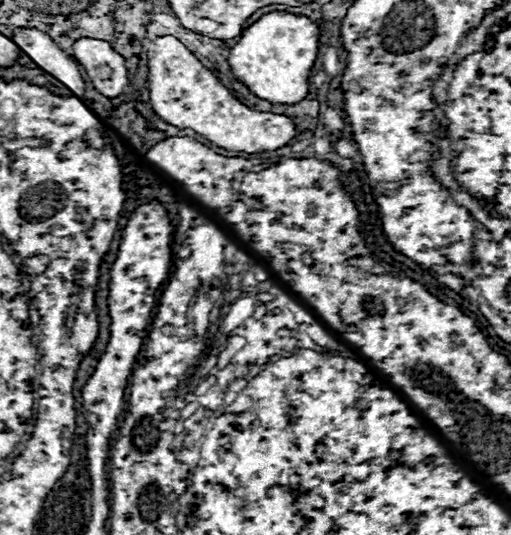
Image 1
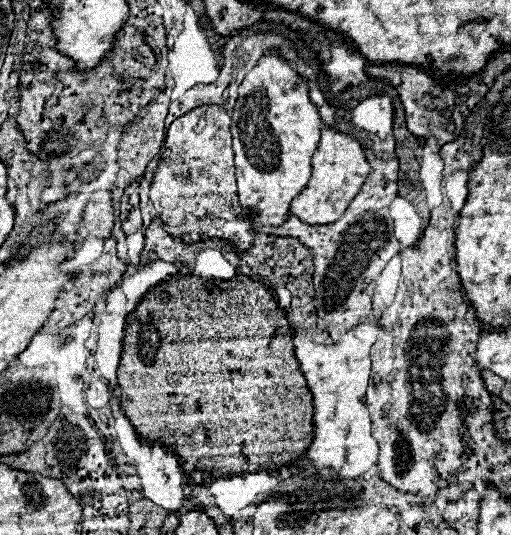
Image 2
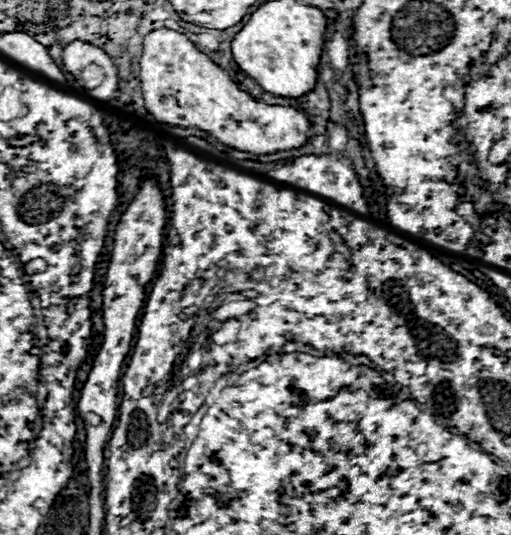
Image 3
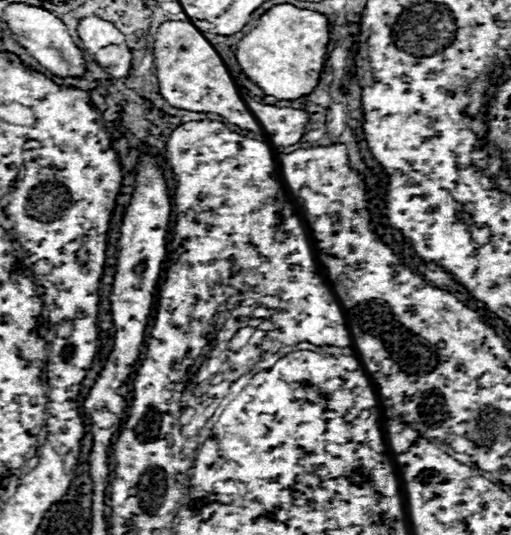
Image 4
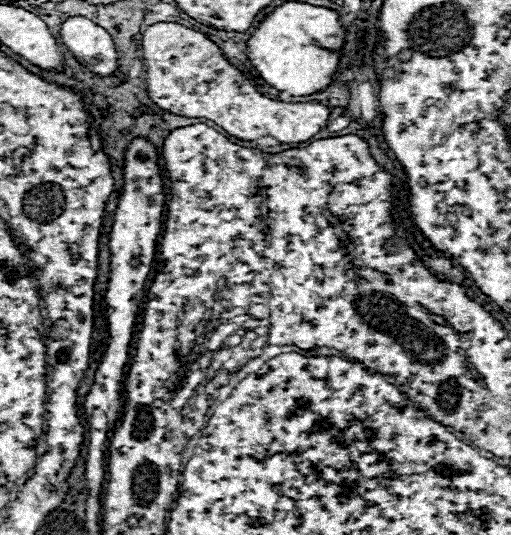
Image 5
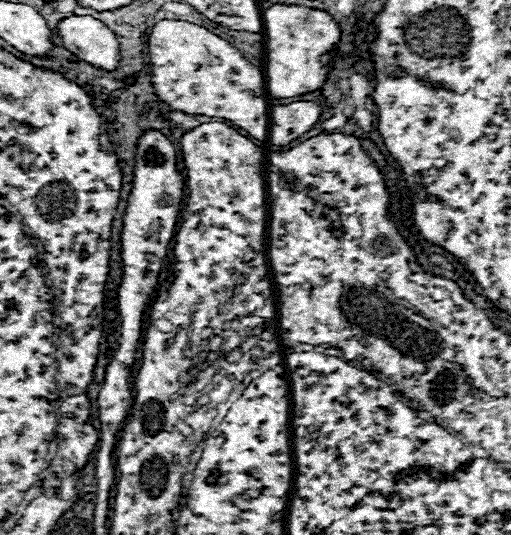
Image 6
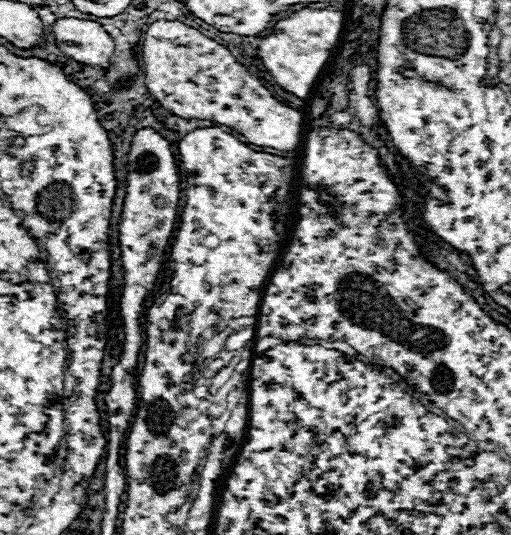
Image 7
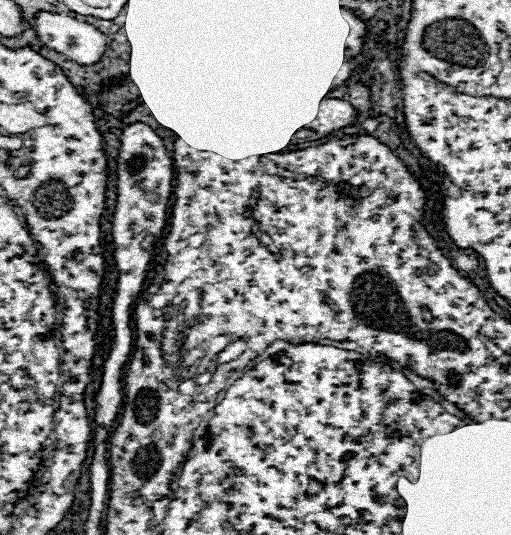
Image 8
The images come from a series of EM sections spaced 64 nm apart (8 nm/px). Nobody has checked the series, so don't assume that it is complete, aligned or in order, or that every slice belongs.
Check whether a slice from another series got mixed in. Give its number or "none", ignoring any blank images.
2

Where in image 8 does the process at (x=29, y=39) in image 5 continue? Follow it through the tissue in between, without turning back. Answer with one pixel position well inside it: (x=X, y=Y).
(x=0, y=15)

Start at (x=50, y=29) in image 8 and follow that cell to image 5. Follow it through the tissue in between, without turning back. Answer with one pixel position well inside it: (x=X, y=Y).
(x=87, y=40)

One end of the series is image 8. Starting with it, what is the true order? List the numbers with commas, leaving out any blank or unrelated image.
8, 7, 6, 5, 4, 3, 1

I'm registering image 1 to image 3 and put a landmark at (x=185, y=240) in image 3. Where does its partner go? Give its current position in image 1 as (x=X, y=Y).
(x=195, y=237)

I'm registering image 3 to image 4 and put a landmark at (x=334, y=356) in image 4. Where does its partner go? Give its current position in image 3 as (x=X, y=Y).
(x=326, y=356)

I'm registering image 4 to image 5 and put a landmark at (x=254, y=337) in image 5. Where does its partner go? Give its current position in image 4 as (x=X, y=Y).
(x=266, y=331)

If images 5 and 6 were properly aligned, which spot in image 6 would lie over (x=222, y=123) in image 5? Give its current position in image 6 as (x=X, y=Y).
(x=237, y=122)

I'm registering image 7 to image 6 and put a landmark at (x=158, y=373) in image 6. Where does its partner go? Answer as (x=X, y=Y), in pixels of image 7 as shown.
(x=161, y=377)

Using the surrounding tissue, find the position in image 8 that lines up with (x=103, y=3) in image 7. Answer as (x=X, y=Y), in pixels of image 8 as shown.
(x=97, y=1)

